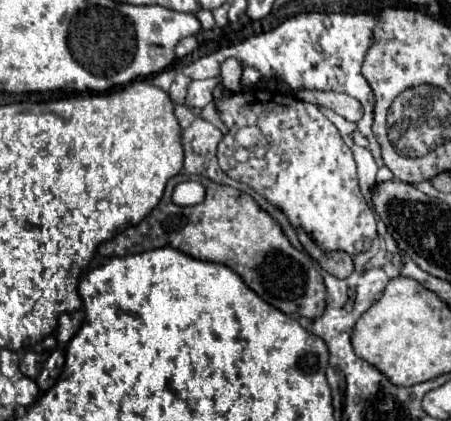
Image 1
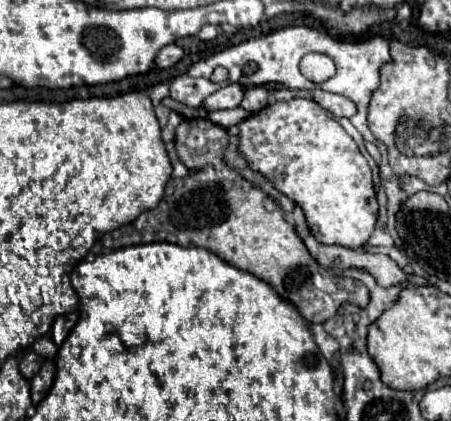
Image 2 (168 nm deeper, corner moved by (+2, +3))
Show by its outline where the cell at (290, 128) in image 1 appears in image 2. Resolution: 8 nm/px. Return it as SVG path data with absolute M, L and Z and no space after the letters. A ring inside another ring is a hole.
M302 97L276 101L252 113L238 125L238 129L238 151L246 157L248 167L268 177L282 195L292 199L304 211L308 227L320 243L342 245L348 249L364 247L376 227L378 217L378 201L372 187L372 173L354 139L338 125L336 119L328 117L328 111L324 111L316 101Z

